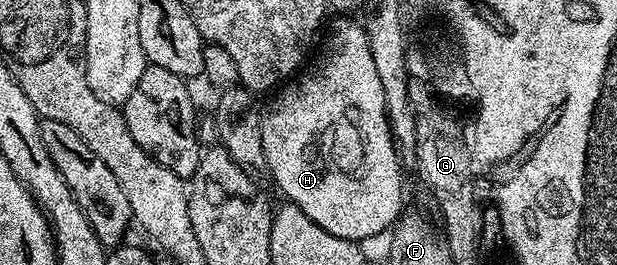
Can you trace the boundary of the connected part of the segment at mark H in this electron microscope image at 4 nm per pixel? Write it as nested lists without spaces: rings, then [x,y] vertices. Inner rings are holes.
[[[354,17],[336,18],[339,19],[331,26],[331,35],[315,70],[292,77],[274,95],[271,107],[262,111],[261,144],[265,148],[266,173],[271,174],[276,188],[287,197],[284,199],[301,208],[301,212],[305,212],[313,224],[325,228],[325,232],[360,243],[367,236],[391,230],[404,213],[403,170],[399,167],[401,159],[387,123],[385,92],[377,76],[377,64],[373,64],[367,31],[351,19]]]

